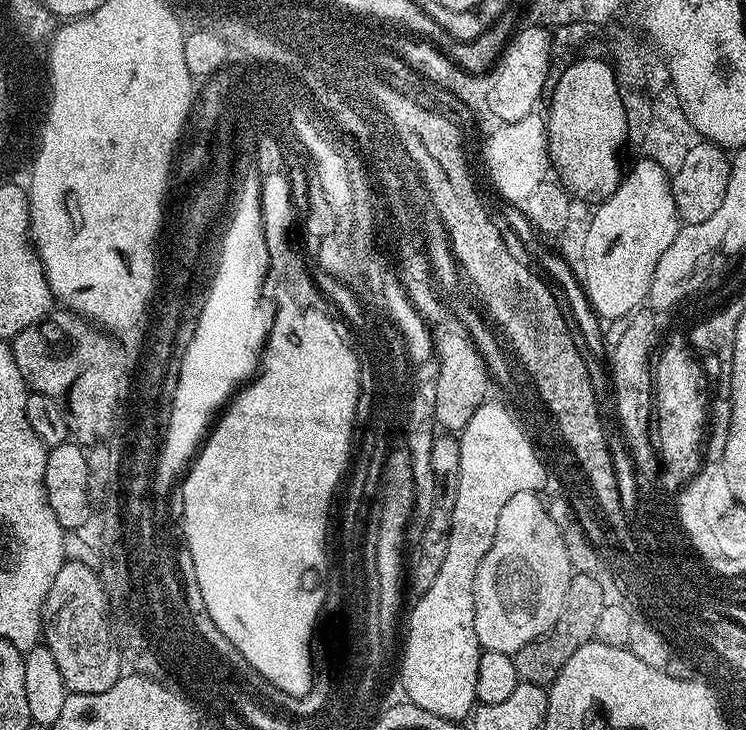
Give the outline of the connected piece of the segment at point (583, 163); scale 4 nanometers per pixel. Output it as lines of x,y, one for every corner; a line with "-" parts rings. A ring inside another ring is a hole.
576,58
558,80
557,89
554,90
551,101
547,105
547,108
549,107
548,112
546,111
548,140
552,144
554,162
560,168
560,177
562,177
563,180
568,180
570,192
579,200
583,200
586,196
592,196
596,202
610,198
610,194
614,194
614,190
620,185
622,179
622,168
620,172
620,151
625,150
628,139
626,110
623,109
622,98
619,97
618,82
615,81
615,70
607,59
604,60
582,60
582,58

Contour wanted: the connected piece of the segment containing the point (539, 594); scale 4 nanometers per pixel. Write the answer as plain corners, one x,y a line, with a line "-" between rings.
519,492
502,506
498,530
482,558
475,578
474,634
485,652
498,650
515,656
526,642
544,636
558,622
566,586
574,575
573,557
556,535
556,528
533,499
534,492

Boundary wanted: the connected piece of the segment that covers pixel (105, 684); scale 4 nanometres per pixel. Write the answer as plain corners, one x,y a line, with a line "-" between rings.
80,565
58,570
54,583
50,585
50,594
46,594
44,615
42,617
42,644
54,654
54,662
58,662
58,674
62,674
62,682
68,687
69,693
102,694
102,690
110,690
114,682
122,675
122,652
115,637
112,617
104,608
103,597
95,577
87,568

